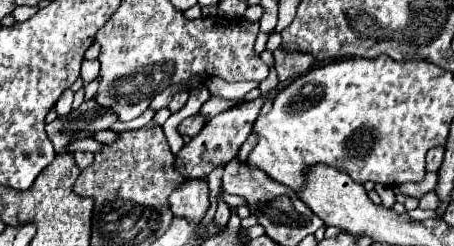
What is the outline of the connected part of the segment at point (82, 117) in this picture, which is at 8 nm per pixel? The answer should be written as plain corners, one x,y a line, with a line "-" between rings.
90,99
82,103
80,109
72,111
68,117
56,119
50,125
46,125
46,135
54,143
56,153
64,153
68,151
68,143
90,137
96,129
108,129
112,121
116,121
114,113
104,111

